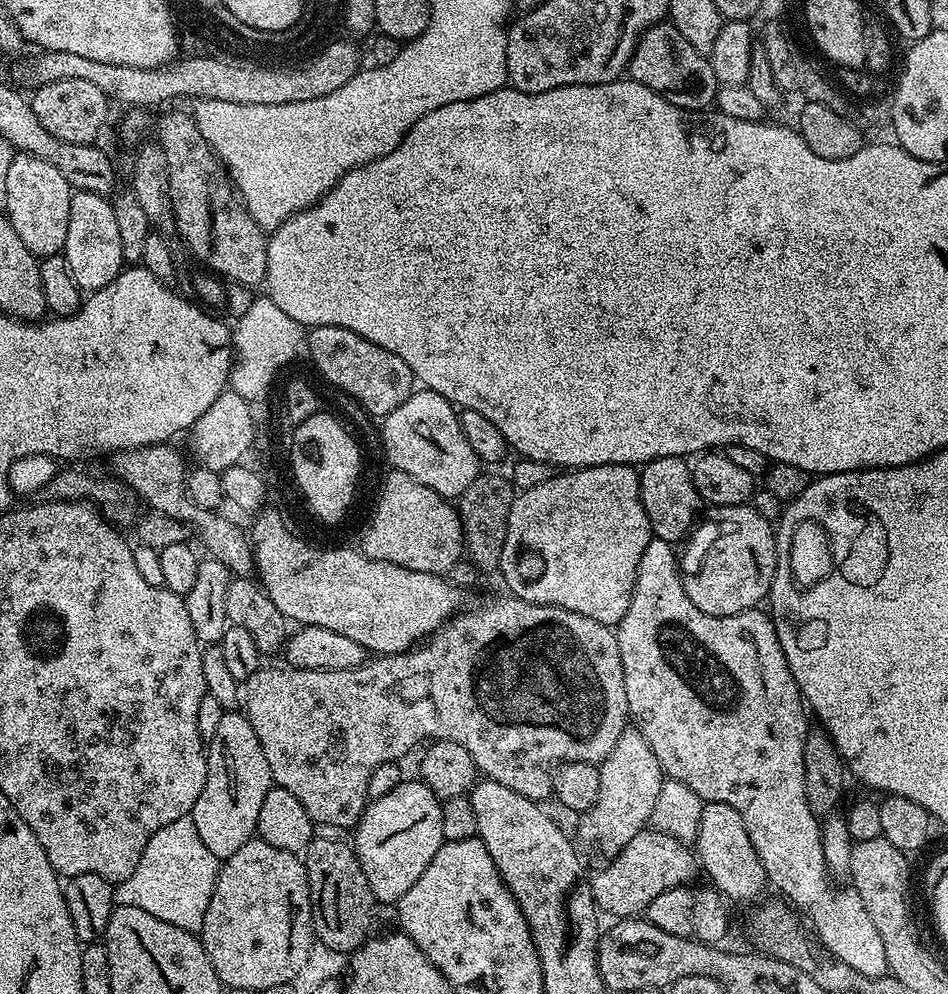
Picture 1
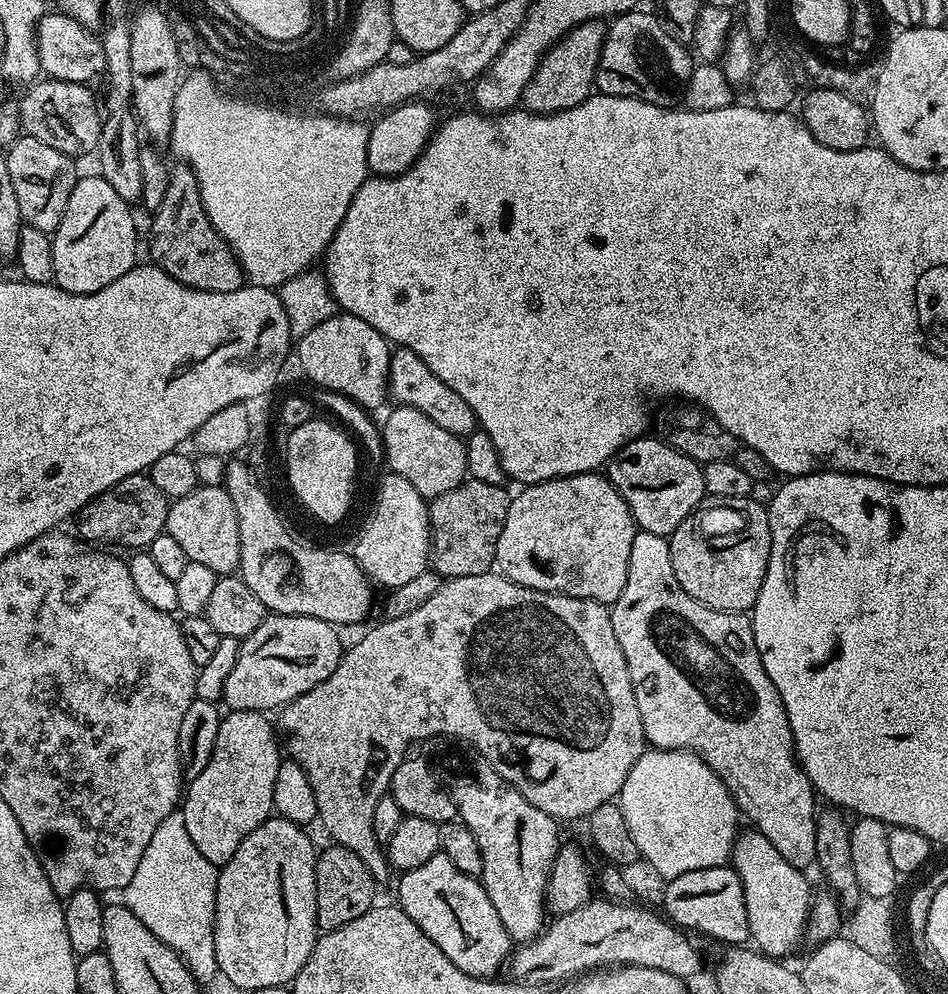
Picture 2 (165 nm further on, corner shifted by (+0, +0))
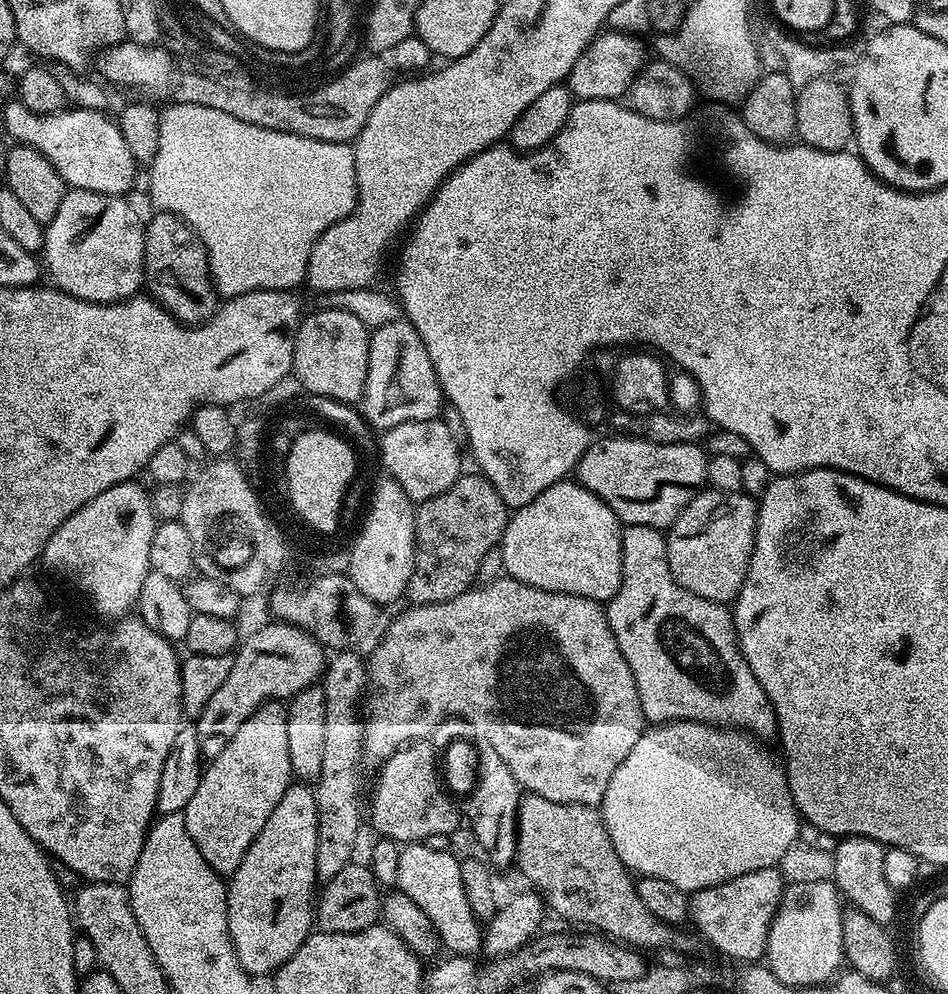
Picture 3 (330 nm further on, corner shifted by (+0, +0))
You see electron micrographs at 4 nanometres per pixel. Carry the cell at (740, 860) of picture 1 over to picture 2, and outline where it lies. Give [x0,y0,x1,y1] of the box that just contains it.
[730,830,814,957]

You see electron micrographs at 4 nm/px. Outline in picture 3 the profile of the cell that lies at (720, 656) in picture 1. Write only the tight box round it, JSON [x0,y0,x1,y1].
[606,525,778,738]

